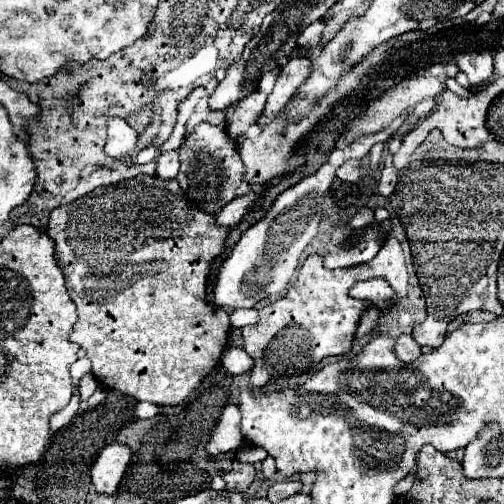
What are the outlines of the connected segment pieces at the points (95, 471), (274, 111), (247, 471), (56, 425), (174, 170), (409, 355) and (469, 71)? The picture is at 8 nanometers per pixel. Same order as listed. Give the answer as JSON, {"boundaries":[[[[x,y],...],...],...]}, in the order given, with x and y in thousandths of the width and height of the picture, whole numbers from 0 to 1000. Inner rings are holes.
{"boundaries":[[[[220,879],[196,899],[196,907],[181,931],[181,954],[185,954],[192,978],[232,982],[248,931],[260,915],[260,903],[264,903],[260,891],[240,879]]],[[[581,113],[562,129],[546,177],[530,192],[526,228],[554,228],[565,216],[569,200],[581,192],[581,185],[589,185],[605,153],[613,153],[613,129],[617,125],[609,113]]],[[[462,915],[462,931],[458,935],[438,935],[435,942],[446,950],[450,970],[458,970],[458,974],[490,974],[490,966],[502,958],[506,927],[494,923],[494,919]]],[[[149,772],[149,780],[145,780],[145,788],[141,788],[137,804],[133,804],[133,808],[125,808],[125,815],[117,815],[113,823],[105,823],[105,827],[101,827],[101,859],[109,859],[109,855],[125,851],[125,847],[145,831],[145,823],[153,819],[153,808],[157,808],[157,776]]],[[[335,300],[335,304],[319,304],[312,312],[312,351],[339,359],[347,355],[355,343],[355,312],[351,300]]],[[[792,665],[784,673],[784,704],[800,716],[823,716],[835,704],[835,692],[815,665]]],[[[970,105],[907,109],[907,129],[931,153],[931,165],[938,173],[954,173],[978,153],[978,113]]]]}

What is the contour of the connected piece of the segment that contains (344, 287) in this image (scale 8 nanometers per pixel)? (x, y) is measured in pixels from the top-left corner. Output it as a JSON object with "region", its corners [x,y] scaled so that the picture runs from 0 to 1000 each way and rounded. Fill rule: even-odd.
{"region":[[[768,470],[756,498],[736,518],[685,534],[653,538],[641,526],[637,506],[613,506],[597,526],[593,550],[573,569],[569,585],[514,613],[514,641],[478,653],[486,673],[486,696],[506,716],[494,748],[498,768],[522,768],[546,752],[577,752],[597,736],[617,736],[621,724],[645,708],[692,700],[704,677],[704,657],[716,637],[716,625],[724,621],[724,613],[732,613],[732,605],[740,605],[736,597],[692,589],[692,573],[708,558],[740,550],[756,550],[780,569],[784,601],[808,585],[808,526],[796,482],[784,470]]]}

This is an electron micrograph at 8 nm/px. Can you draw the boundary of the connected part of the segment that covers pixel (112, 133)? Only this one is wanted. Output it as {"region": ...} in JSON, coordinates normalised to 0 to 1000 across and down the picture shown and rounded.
{"region":[[[220,236],[212,252],[212,284],[208,308],[232,319],[260,312],[272,292],[272,260],[252,248],[244,236]]]}

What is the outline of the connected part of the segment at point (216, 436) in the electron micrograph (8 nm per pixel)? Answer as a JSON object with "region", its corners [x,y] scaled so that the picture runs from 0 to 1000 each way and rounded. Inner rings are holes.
{"region":[[[452,802],[438,819],[435,843],[411,883],[411,895],[419,903],[431,899],[446,899],[446,895],[462,895],[474,891],[482,863],[476,851],[478,819],[474,810],[464,802]]]}

